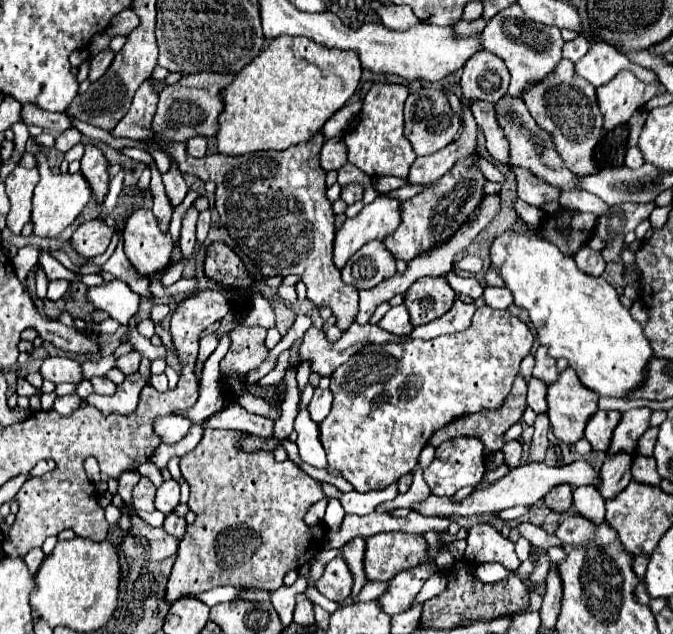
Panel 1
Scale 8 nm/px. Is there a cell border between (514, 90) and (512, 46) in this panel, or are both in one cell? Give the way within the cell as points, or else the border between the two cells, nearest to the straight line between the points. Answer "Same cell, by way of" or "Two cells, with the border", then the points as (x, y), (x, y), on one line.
Same cell, by way of (515, 89)

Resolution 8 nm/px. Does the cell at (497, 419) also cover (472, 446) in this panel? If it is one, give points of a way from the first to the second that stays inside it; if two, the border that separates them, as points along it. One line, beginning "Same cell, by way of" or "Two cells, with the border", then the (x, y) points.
Two cells, with the border (436, 449), (443, 442), (446, 442), (448, 439), (457, 436), (478, 436), (480, 437), (481, 442), (483, 442), (484, 444), (487, 456)

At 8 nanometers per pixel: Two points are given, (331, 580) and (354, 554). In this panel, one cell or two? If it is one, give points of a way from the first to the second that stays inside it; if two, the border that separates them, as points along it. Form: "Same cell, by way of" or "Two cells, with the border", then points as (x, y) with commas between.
Two cells, with the border (341, 552), (343, 558), (345, 559), (345, 562), (348, 564), (351, 574), (353, 575), (354, 584), (350, 597)

